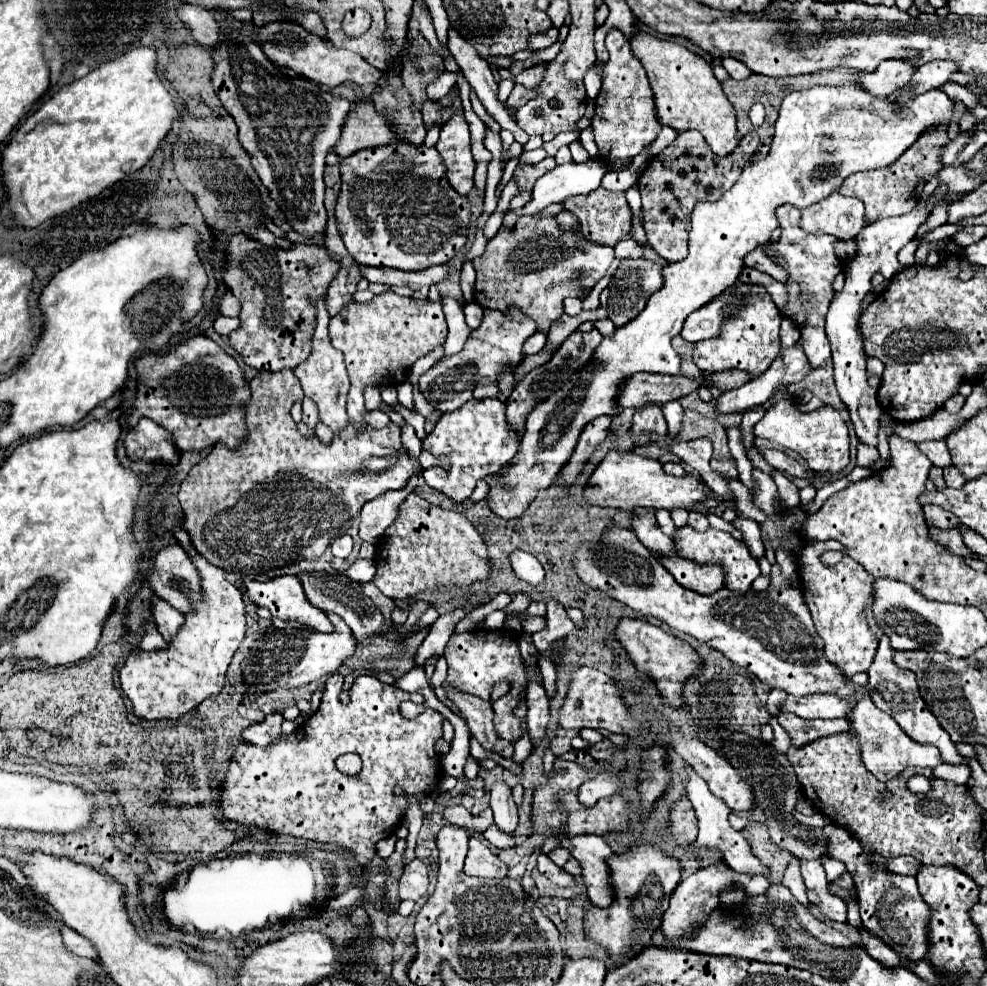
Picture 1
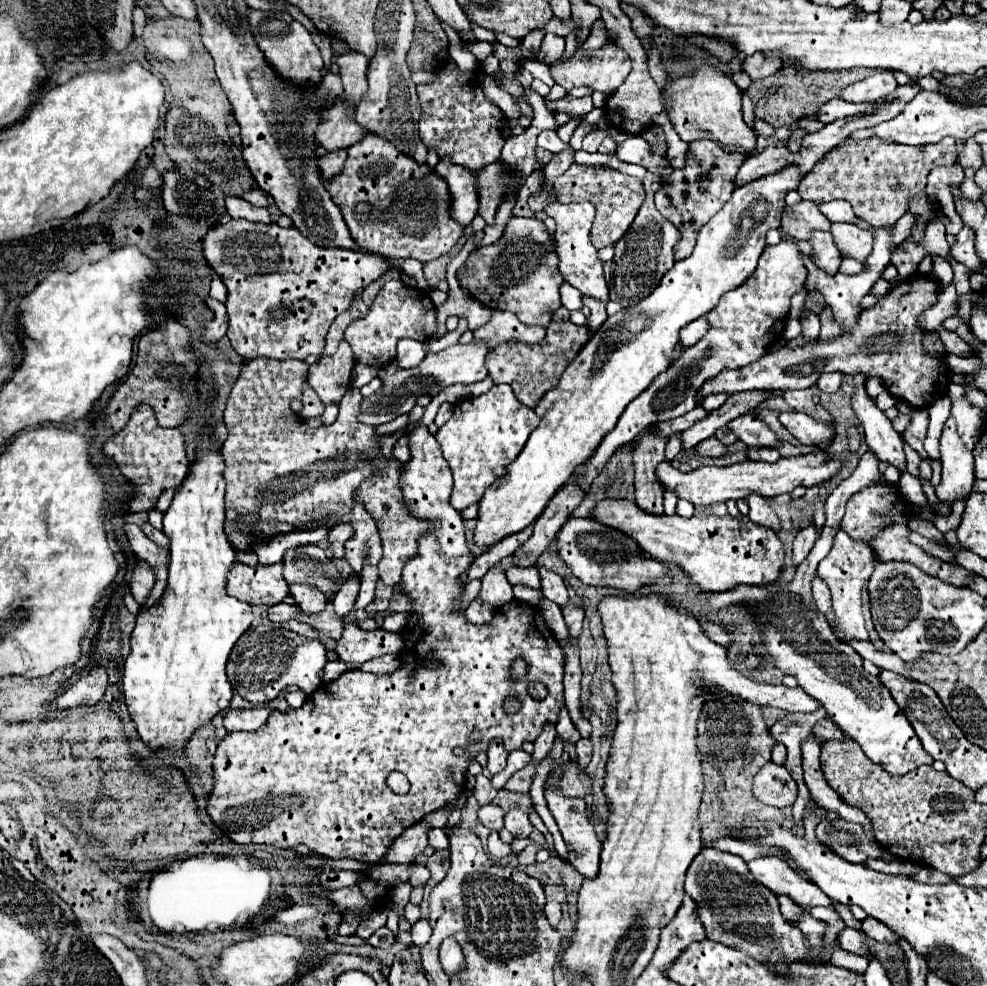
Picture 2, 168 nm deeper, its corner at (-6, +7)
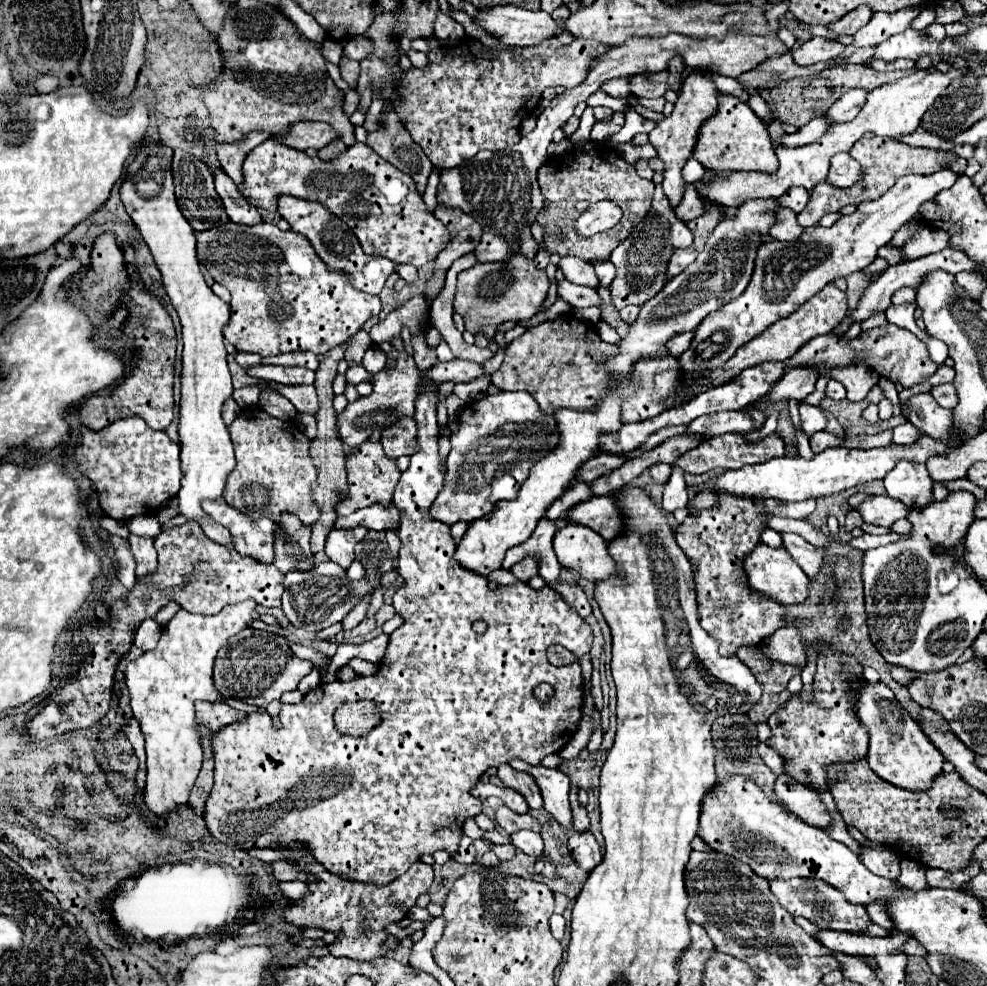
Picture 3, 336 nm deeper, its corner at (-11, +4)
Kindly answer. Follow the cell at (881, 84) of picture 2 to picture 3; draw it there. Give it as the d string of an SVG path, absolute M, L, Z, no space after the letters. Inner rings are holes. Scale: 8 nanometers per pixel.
M857 88L845 92L845 94L825 112L825 118L827 118L829 126L833 126L833 124L843 124L843 122L853 120L853 118L859 114L859 110L863 108L863 102L865 102L867 94L869 94L869 92L857 90Z

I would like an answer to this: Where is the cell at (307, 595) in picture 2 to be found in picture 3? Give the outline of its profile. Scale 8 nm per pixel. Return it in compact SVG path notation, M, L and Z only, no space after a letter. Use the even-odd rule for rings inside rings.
M321 562L315 564L311 570L291 570L283 576L283 612L287 620L295 628L303 628L307 632L319 632L323 628L329 628L337 622L341 622L353 606L359 604L359 600L367 594L373 594L383 584L383 574L377 574L373 578L363 576L361 580L353 582L347 578L345 570L335 562Z

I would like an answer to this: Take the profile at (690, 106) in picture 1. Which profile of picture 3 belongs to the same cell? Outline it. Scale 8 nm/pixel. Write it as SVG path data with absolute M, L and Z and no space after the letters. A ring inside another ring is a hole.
M719 94L719 112L701 126L693 158L699 160L707 170L715 172L757 170L771 174L775 172L775 166L779 166L767 126L755 116L749 104L725 94Z

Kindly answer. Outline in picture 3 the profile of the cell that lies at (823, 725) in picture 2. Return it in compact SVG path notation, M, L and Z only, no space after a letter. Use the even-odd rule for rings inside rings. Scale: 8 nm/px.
M825 646L817 656L817 672L813 676L813 700L801 700L799 694L793 694L785 704L781 704L767 720L771 728L771 736L767 746L771 746L785 762L785 774L797 780L799 784L811 786L813 790L825 792L829 790L829 768L843 762L855 762L867 756L869 748L869 734L867 728L859 722L855 714L855 698L859 690L859 682L863 680L863 666L857 662L855 656L843 654L833 646Z

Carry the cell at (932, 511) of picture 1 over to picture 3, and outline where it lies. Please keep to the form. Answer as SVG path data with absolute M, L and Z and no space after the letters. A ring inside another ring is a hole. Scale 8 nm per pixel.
M917 394L907 400L907 420L937 440L949 438L951 410L941 408L931 394Z

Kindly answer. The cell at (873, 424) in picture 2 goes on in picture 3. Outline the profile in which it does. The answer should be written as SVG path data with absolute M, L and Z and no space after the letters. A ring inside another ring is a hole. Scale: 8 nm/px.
M897 462L897 466L883 478L887 496L901 500L909 508L929 506L933 500L933 480L925 464Z

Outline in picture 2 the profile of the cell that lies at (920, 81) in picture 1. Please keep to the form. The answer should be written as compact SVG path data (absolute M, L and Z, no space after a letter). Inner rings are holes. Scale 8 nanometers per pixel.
M832 99L828 103L824 103L824 107L820 109L822 113L818 115L820 121L824 123L830 123L830 121L836 121L840 117L850 117L850 115L858 115L862 111L868 111L870 107L876 107L878 103L846 103L844 99Z

